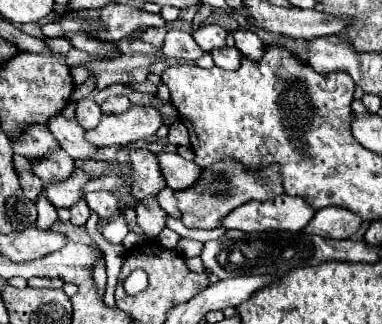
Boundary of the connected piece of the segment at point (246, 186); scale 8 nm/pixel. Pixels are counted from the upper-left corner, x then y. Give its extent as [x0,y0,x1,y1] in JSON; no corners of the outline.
[176,161,282,229]

